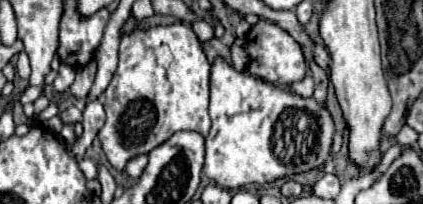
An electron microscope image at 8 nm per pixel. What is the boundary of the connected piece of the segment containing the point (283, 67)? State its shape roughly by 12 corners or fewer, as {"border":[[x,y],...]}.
{"border":[[263,18],[249,30],[249,74],[275,86],[307,72],[299,42]]}

